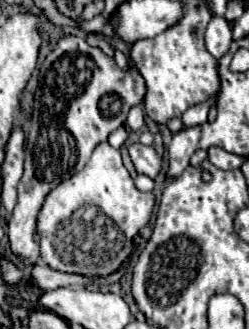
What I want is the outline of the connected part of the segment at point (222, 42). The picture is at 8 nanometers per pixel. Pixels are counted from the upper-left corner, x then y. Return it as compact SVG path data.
M213 16L207 30L205 30L205 44L207 44L207 50L215 56L215 58L221 58L227 50L229 50L229 44L233 42L231 38L231 26L225 18L221 16Z

